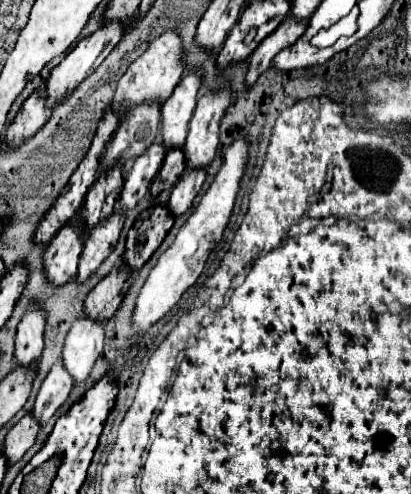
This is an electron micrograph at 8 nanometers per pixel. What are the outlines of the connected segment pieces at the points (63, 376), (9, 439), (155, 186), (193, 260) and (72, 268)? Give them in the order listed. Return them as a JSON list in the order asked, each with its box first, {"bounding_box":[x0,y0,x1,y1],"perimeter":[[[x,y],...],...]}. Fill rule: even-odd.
[{"bounding_box":[32,360,72,424],"perimeter":[[[56,360],[56,364],[52,366],[38,390],[36,404],[32,410],[40,424],[46,424],[54,416],[54,412],[66,402],[72,386],[72,376],[68,376],[68,370],[64,368],[62,360]]]},{"bounding_box":[4,412,40,464],"perimeter":[[[30,412],[24,418],[20,418],[18,424],[8,432],[4,440],[4,454],[10,464],[18,462],[24,456],[24,452],[34,444],[38,430],[40,430],[40,424],[36,424],[36,418]]]},{"bounding_box":[150,148,186,196],"perimeter":[[[170,148],[166,158],[164,158],[164,164],[162,164],[158,176],[156,176],[156,180],[152,182],[150,194],[158,196],[162,190],[172,188],[178,182],[178,178],[182,176],[184,168],[186,168],[186,160],[184,160],[182,148]]]},{"bounding_box":[132,138,248,330],"perimeter":[[[238,138],[232,142],[232,146],[228,146],[222,168],[218,170],[214,182],[210,184],[210,188],[206,190],[206,194],[202,196],[202,200],[190,214],[186,224],[176,234],[174,244],[158,258],[156,266],[152,268],[150,276],[146,278],[146,282],[140,290],[140,296],[136,300],[136,310],[134,310],[134,318],[132,318],[132,322],[138,330],[148,330],[152,324],[156,324],[202,274],[212,248],[222,240],[224,228],[228,226],[246,164],[248,164],[248,142],[244,138]]]},{"bounding_box":[44,216,84,286],"perimeter":[[[78,216],[66,224],[48,244],[44,254],[44,266],[46,266],[46,278],[50,284],[60,286],[72,280],[78,272],[78,258],[82,254],[84,236],[80,236],[80,220]]]}]

